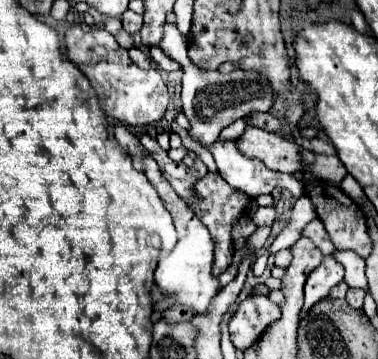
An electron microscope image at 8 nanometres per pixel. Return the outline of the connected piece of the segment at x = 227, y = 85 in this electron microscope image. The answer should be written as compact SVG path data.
M166 24L164 26L164 38L160 42L160 48L166 56L180 62L184 66L182 76L182 112L190 122L188 134L194 142L200 144L214 144L220 130L228 126L230 122L248 116L250 112L268 112L274 102L274 94L268 86L268 80L256 72L242 72L234 70L230 74L218 74L210 70L198 70L192 66L186 54L186 42L182 40L176 26Z

